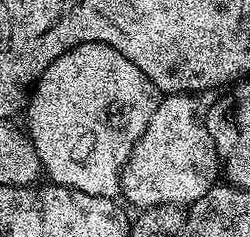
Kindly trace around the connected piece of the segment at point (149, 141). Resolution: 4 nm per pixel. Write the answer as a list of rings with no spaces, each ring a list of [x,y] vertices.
[[[214,91],[201,93],[170,93],[164,95],[149,120],[146,132],[137,140],[130,151],[130,157],[119,175],[120,195],[134,209],[157,205],[189,206],[202,194],[214,187],[218,181],[217,174],[221,168],[221,156],[215,140],[205,124],[205,118],[218,96]]]

